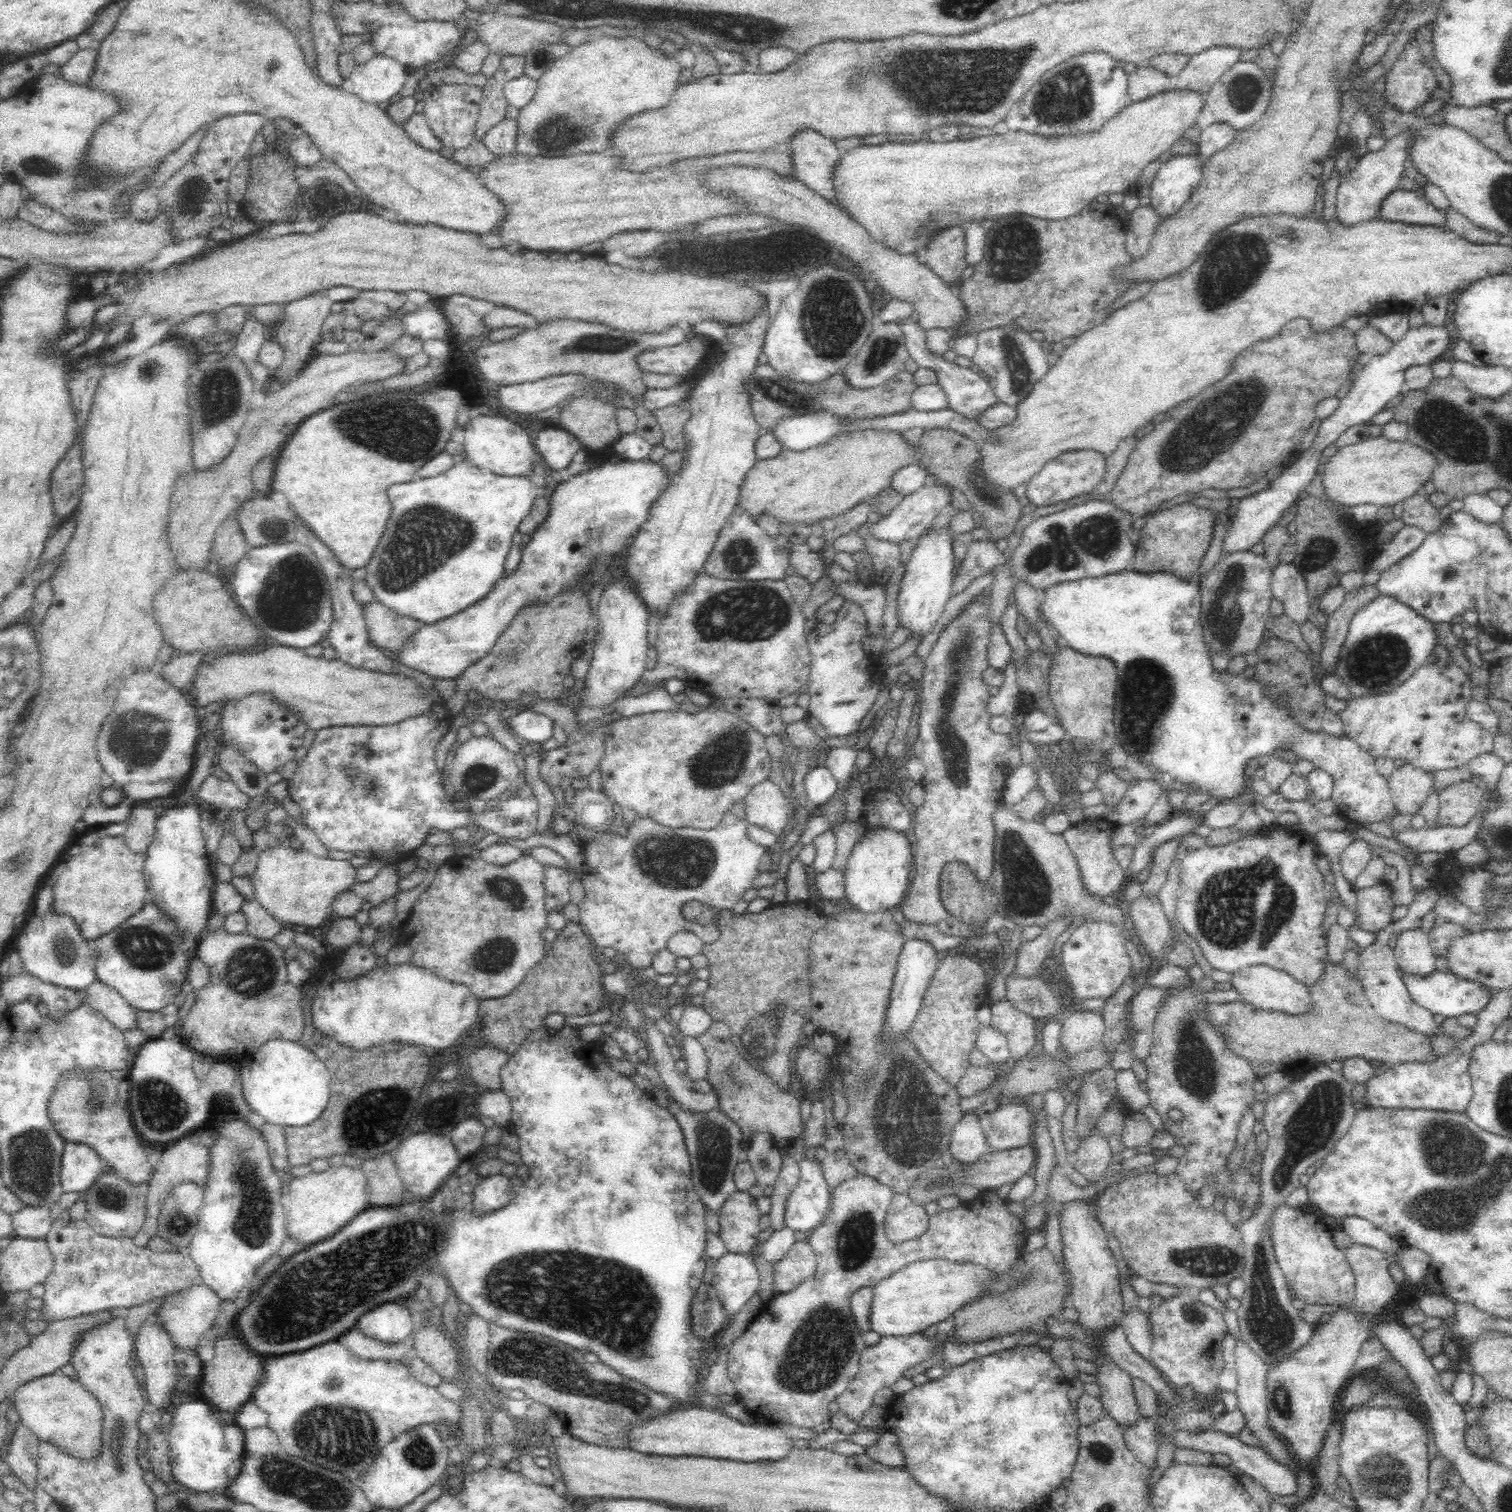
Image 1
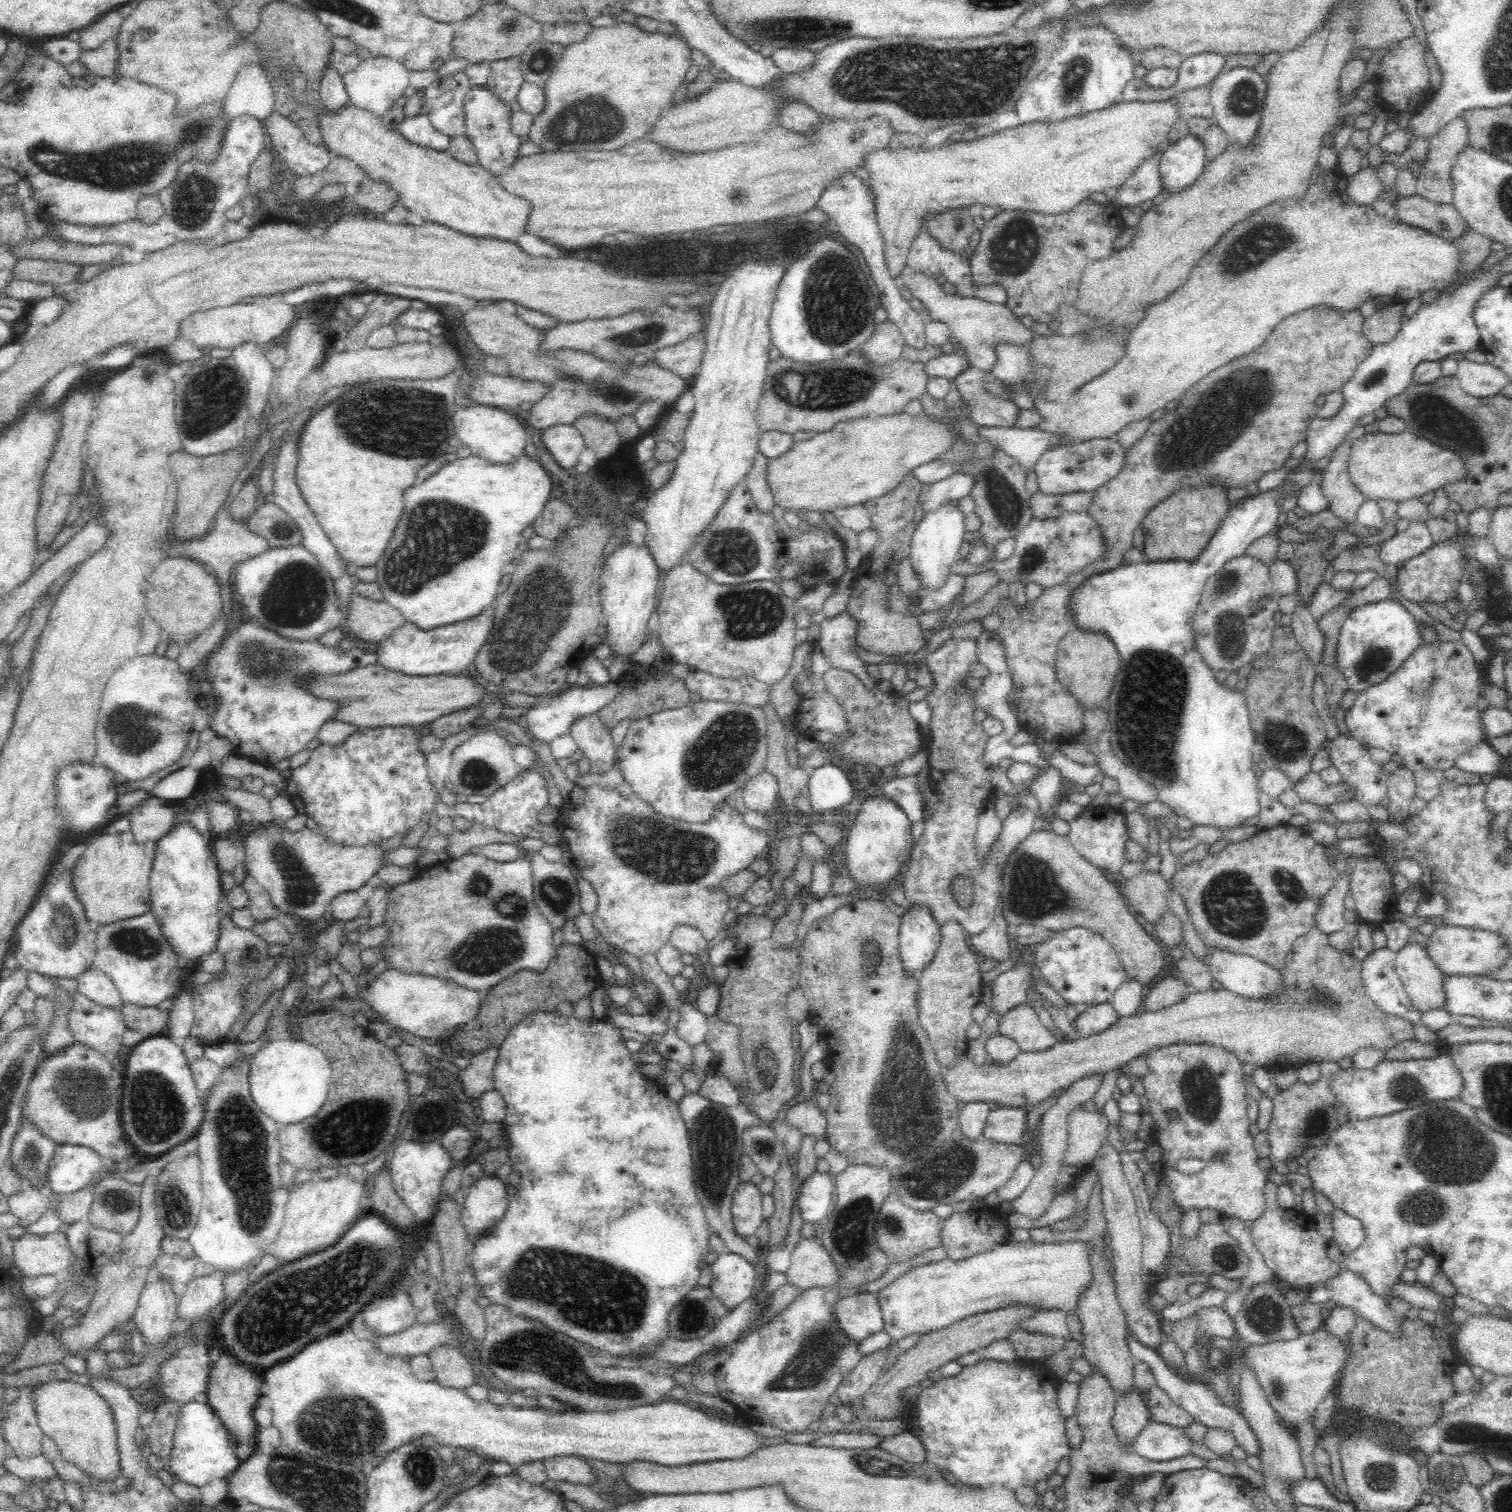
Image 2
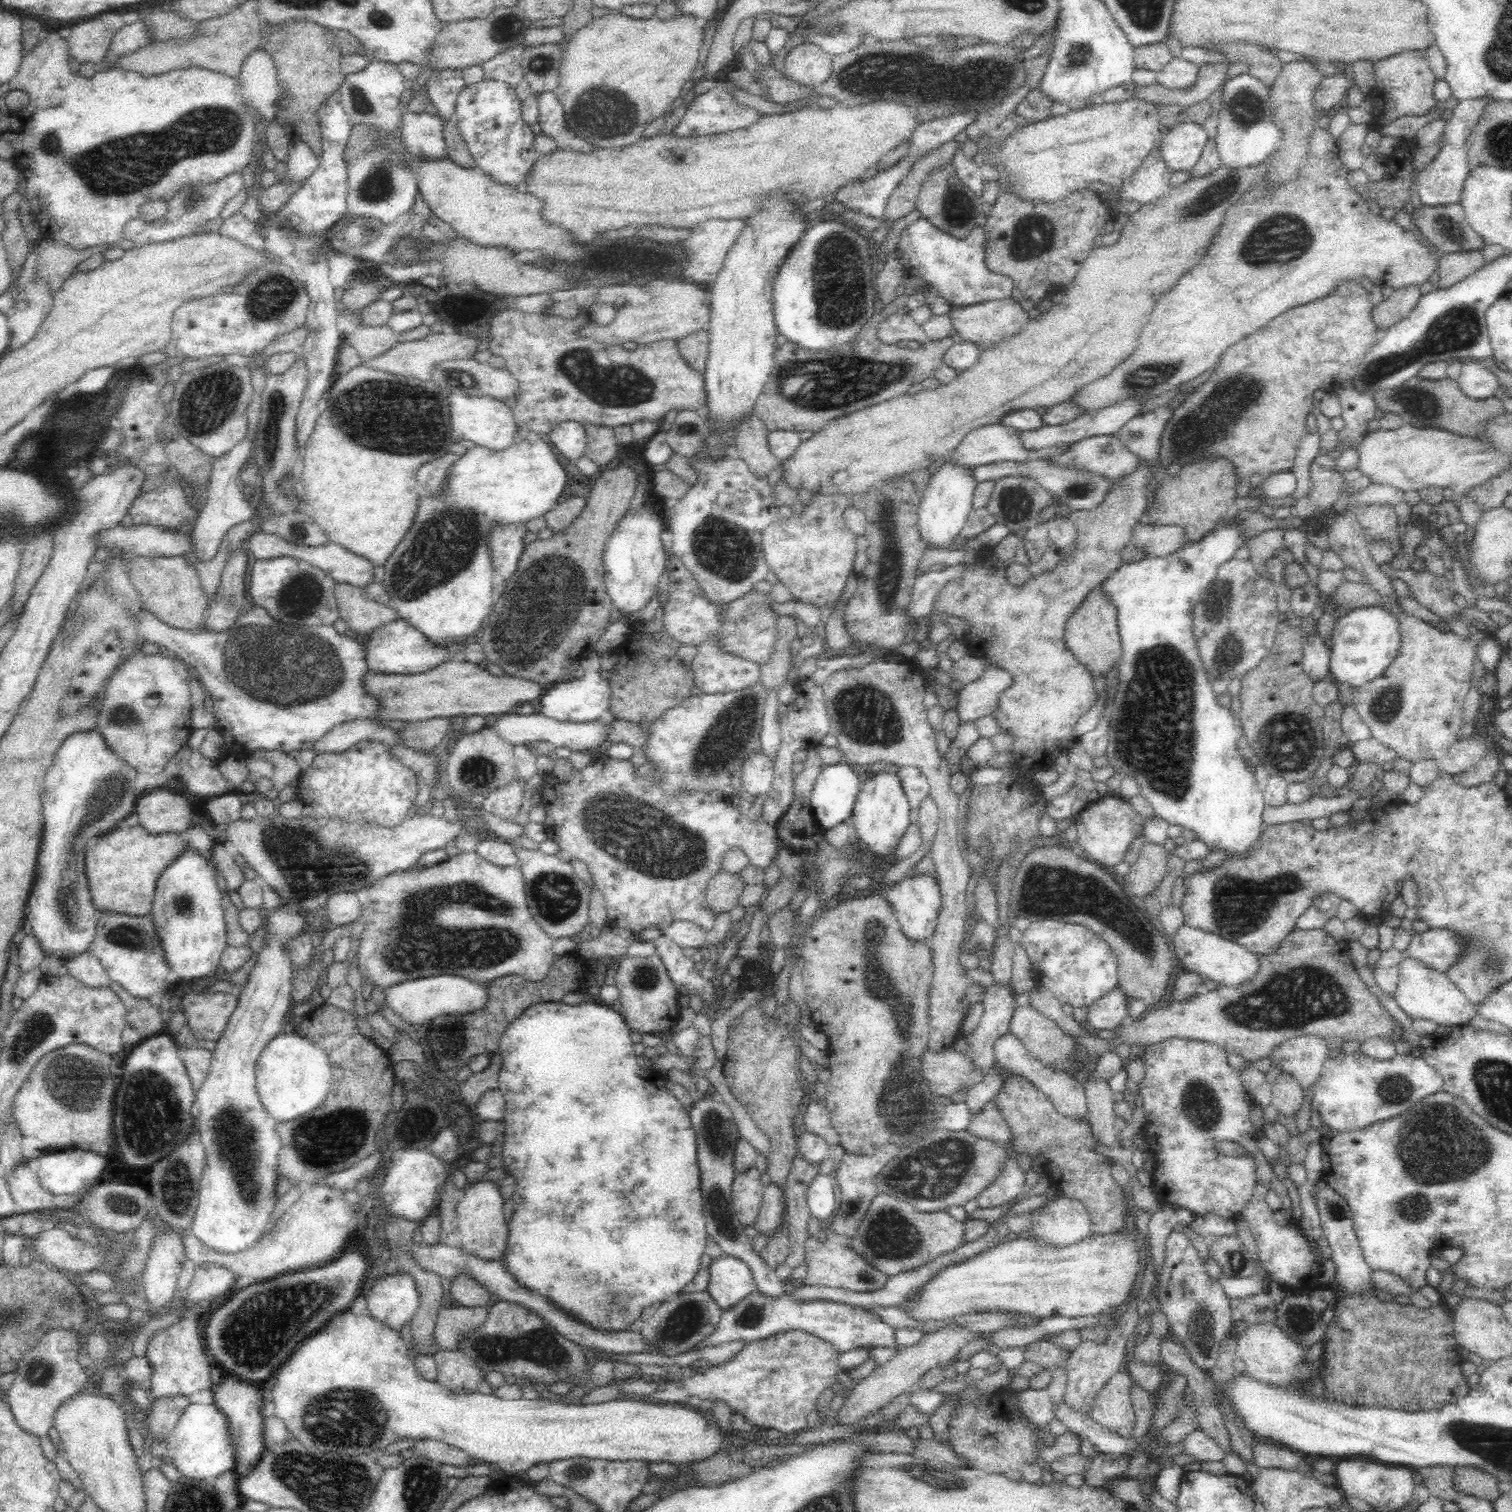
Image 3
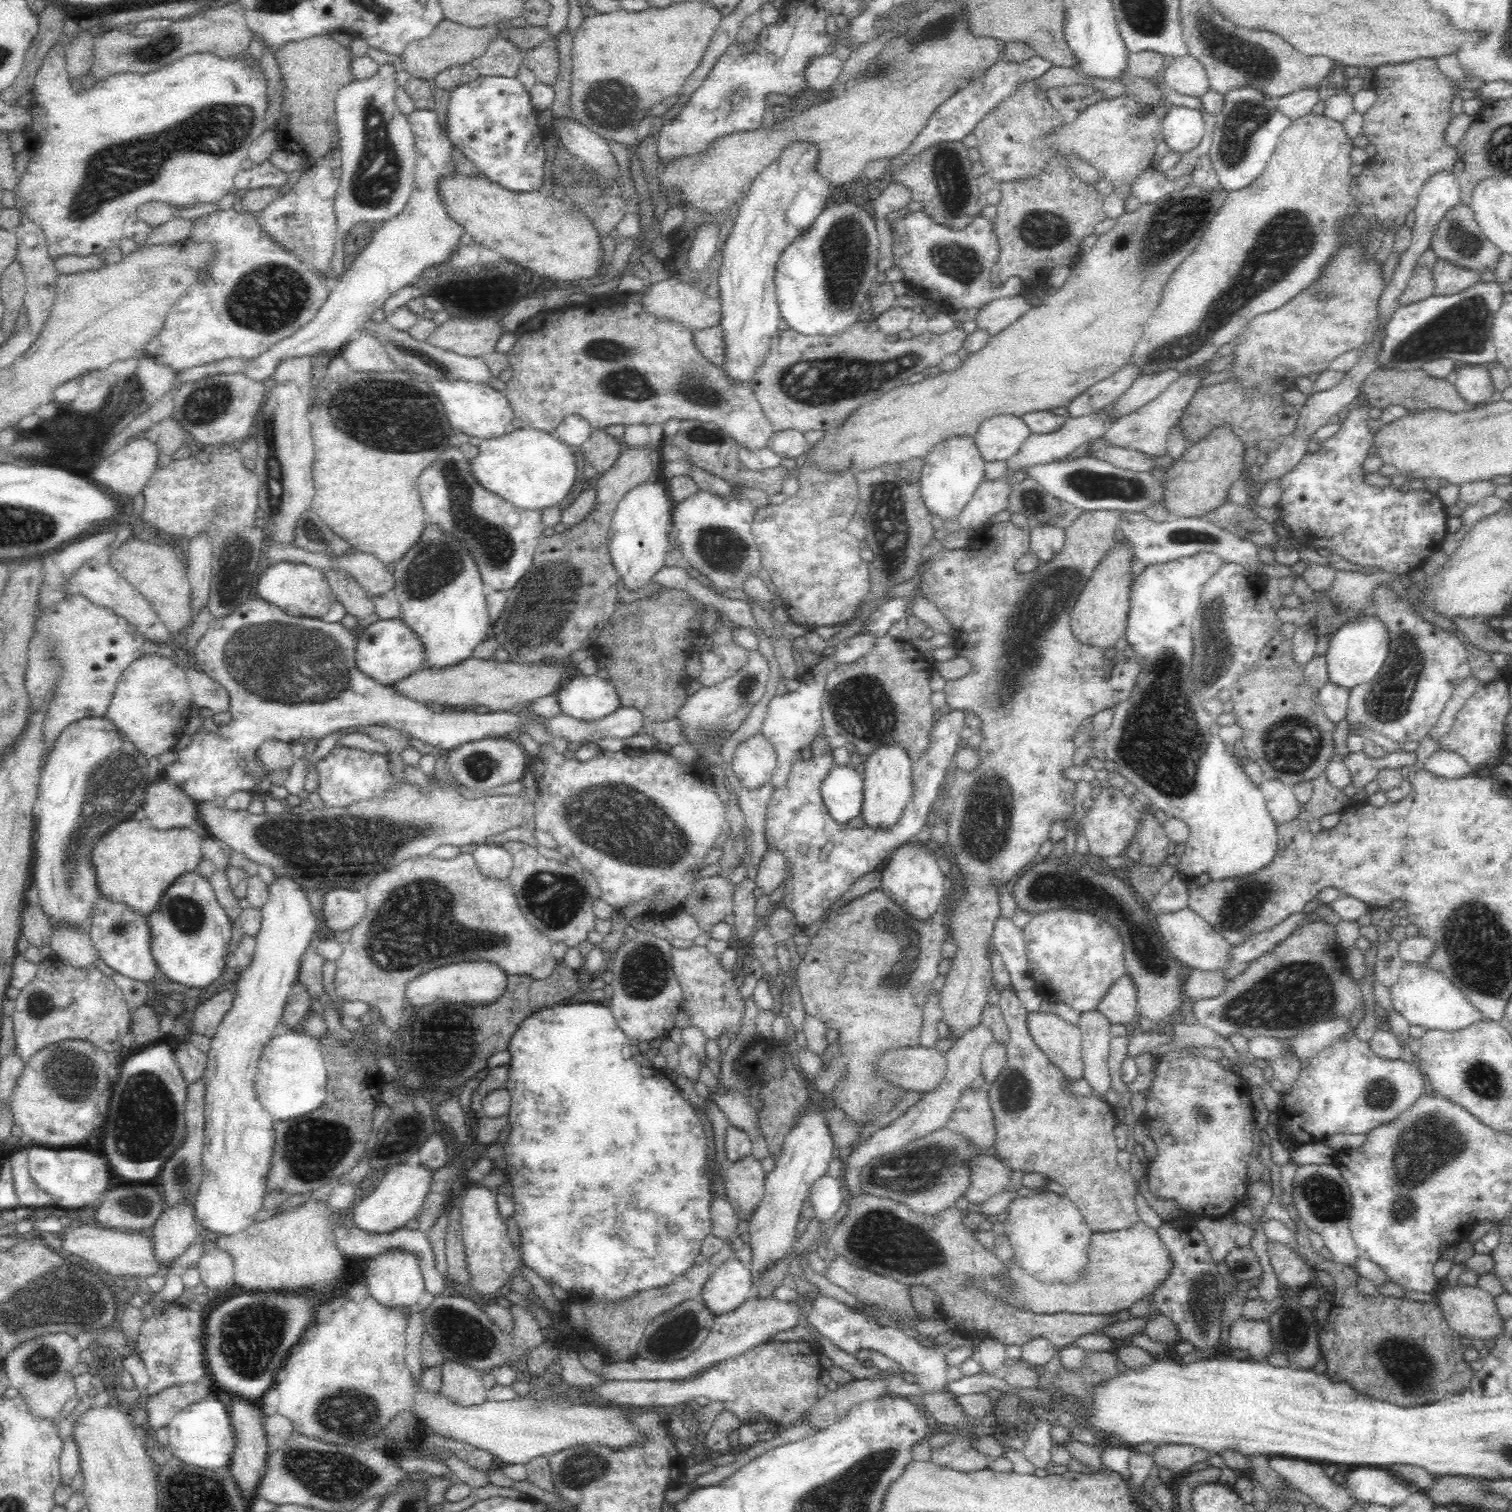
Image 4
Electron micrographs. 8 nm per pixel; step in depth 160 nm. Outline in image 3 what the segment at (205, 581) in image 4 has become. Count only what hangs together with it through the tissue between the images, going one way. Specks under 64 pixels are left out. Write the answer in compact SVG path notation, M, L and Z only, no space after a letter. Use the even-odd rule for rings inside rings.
M248 366L252 371L252 383L255 386L255 397L252 400L250 408L248 408L249 436L234 446L226 455L216 457L213 460L212 470L210 470L209 481L207 482L207 492L204 495L204 504L201 509L200 516L196 520L193 527L189 527L188 537L191 544L191 550L187 555L187 559L197 562L209 562L218 554L224 534L234 525L240 524L248 519L255 518L255 508L252 503L242 495L242 487L239 480L240 470L244 468L244 464L252 459L252 448L254 444L254 436L256 436L256 426L261 413L260 396L261 390L265 385L266 371L258 366Z

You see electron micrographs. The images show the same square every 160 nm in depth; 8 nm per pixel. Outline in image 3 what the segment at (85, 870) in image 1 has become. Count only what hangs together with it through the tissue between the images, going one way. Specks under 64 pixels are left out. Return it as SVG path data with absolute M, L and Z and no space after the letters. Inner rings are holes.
M140 824L107 831L98 838L94 848L85 854L86 874L94 907L97 911L151 916L158 879L176 858L188 850L193 848L187 833L150 834Z

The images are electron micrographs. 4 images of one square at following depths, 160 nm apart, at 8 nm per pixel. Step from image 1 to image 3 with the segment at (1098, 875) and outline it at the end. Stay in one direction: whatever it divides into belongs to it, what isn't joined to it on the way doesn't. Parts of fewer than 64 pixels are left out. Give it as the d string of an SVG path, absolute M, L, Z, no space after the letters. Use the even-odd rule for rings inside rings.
M1105 794L1100 797L1100 800L1088 804L1075 815L1074 823L1078 839L1074 847L1078 852L1087 852L1087 856L1096 864L1112 870L1114 865L1123 860L1132 840L1142 835L1147 821L1148 818L1140 816L1125 797L1120 794Z

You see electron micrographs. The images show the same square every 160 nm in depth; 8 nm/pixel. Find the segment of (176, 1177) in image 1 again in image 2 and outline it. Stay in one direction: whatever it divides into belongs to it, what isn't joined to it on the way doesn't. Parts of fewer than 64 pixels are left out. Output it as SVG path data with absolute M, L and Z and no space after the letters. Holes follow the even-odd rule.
M153 1176L144 1181L141 1189L139 1221L132 1232L121 1235L118 1245L119 1254L116 1254L116 1258L110 1257L100 1266L98 1274L95 1274L95 1295L90 1306L84 1310L85 1313L75 1325L65 1327L55 1336L62 1344L61 1348L69 1350L66 1354L88 1350L104 1339L116 1324L132 1318L135 1313L141 1290L148 1280L150 1268L156 1262L156 1258L163 1254L161 1244L165 1233L157 1219L154 1183Z

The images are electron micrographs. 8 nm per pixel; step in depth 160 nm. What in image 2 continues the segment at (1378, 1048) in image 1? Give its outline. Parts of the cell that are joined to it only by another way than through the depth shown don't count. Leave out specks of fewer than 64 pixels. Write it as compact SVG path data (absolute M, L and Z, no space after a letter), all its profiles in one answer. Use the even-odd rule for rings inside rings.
M1311 928L1307 934L1300 936L1300 938L1296 938L1295 942L1292 942L1292 948L1290 948L1290 952L1288 952L1288 956L1286 956L1286 962L1284 962L1284 966L1281 966L1280 970L1278 970L1278 973L1280 973L1280 990L1277 990L1276 994L1264 995L1262 998L1245 998L1244 996L1233 994L1225 989L1209 989L1205 992L1198 993L1192 992L1180 1002L1171 1004L1163 1009L1151 1011L1143 1010L1134 1016L1119 1017L1116 1021L1116 1024L1113 1024L1110 1028L1107 1028L1098 1034L1080 1037L1078 1040L1074 1041L1063 1038L1051 1050L1041 1052L1022 1052L1019 1056L1016 1056L1016 1059L1013 1062L1010 1062L1006 1065L993 1064L991 1062L979 1064L973 1062L964 1053L962 1056L958 1056L958 1058L956 1058L956 1062L953 1062L952 1066L941 1066L939 1076L941 1077L942 1082L944 1083L944 1088L948 1091L948 1094L955 1096L957 1100L960 1100L964 1103L973 1100L986 1100L995 1104L995 1106L1005 1105L1010 1107L1020 1107L1022 1105L1027 1105L1028 1107L1031 1107L1037 1102L1052 1096L1054 1093L1057 1094L1058 1091L1069 1087L1075 1082L1075 1080L1078 1080L1078 1078L1084 1076L1085 1074L1095 1073L1098 1071L1106 1073L1107 1071L1114 1070L1116 1068L1126 1070L1127 1063L1133 1058L1145 1056L1148 1052L1156 1051L1158 1048L1163 1048L1164 1046L1170 1046L1170 1044L1183 1043L1220 1046L1221 1048L1232 1052L1240 1060L1243 1071L1246 1074L1250 1074L1255 1068L1260 1066L1270 1066L1277 1070L1278 1068L1294 1064L1294 1062L1302 1061L1303 1059L1308 1059L1308 1061L1314 1061L1315 1063L1321 1064L1322 1062L1326 1061L1334 1062L1344 1058L1352 1058L1354 1055L1356 1055L1358 1050L1368 1048L1368 1046L1382 1048L1383 1050L1387 1051L1388 1049L1392 1048L1394 1044L1398 1044L1398 1042L1404 1042L1406 1039L1414 1039L1414 1028L1410 1021L1406 1020L1404 1017L1399 1017L1384 1012L1384 1010L1382 1010L1380 1006L1376 1004L1376 1001L1372 1000L1372 997L1367 994L1366 986L1363 980L1362 963L1356 961L1349 954L1349 952L1340 952L1340 950L1332 948L1332 946L1328 944L1329 940L1330 936L1328 934L1324 934L1324 932L1320 932L1320 930L1316 928Z

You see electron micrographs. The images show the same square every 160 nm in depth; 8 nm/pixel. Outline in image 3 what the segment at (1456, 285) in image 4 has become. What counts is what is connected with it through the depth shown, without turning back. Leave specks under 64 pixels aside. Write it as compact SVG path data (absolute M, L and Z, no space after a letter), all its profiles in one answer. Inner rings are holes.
M1481 251L1468 253L1444 254L1437 264L1438 289L1445 289L1461 280L1468 278L1470 274L1478 272L1487 262L1481 255Z

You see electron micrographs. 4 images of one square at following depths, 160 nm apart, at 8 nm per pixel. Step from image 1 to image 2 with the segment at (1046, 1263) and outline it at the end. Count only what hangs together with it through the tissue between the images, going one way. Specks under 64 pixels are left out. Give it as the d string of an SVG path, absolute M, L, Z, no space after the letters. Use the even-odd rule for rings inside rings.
M1010 1306L1008 1308L991 1310L971 1317L963 1318L946 1328L920 1333L916 1344L897 1355L897 1359L878 1374L868 1392L862 1396L862 1411L864 1419L896 1419L906 1412L907 1403L903 1402L902 1394L915 1384L920 1384L930 1376L930 1372L939 1370L947 1362L956 1360L960 1356L972 1352L982 1351L994 1340L1003 1339L1006 1334L1015 1329L1015 1322L1025 1316L1036 1313L1036 1310L1023 1306Z

